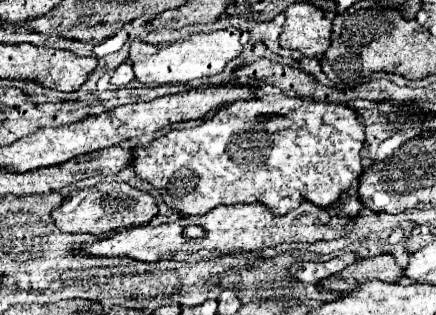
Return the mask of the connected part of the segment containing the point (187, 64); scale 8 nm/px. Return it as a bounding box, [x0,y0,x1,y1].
[130,28,240,84]

